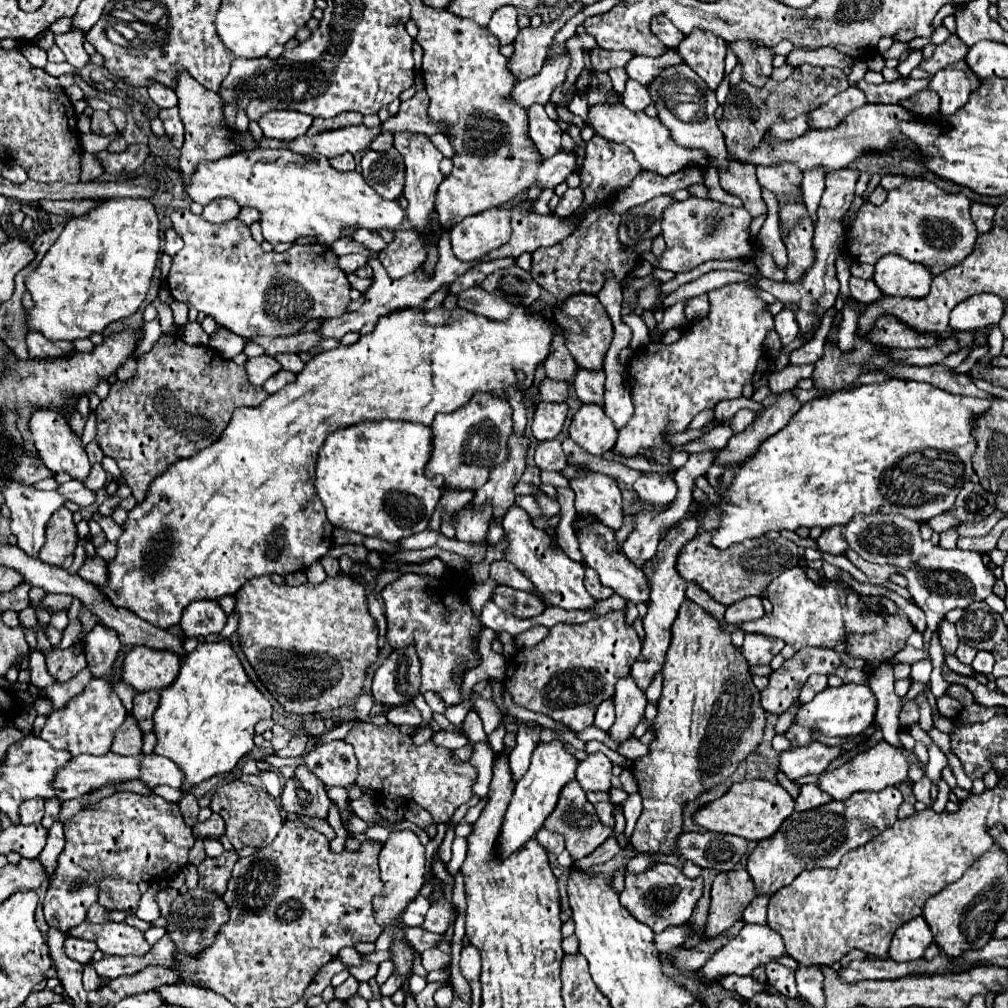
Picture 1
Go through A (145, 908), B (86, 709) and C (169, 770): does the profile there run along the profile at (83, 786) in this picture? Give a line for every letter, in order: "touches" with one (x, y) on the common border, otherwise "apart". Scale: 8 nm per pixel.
A: apart
B: touches (91, 754)
C: touches (139, 766)

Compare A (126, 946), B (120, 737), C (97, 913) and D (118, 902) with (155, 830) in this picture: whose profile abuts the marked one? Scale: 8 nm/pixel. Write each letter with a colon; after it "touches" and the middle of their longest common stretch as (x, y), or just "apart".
A: touches (75, 926)
B: apart
C: touches (87, 910)
D: touches (111, 877)

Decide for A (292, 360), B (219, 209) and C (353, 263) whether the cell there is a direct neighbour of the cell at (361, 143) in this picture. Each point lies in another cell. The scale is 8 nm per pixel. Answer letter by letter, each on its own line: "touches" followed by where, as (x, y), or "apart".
A: apart
B: apart
C: apart

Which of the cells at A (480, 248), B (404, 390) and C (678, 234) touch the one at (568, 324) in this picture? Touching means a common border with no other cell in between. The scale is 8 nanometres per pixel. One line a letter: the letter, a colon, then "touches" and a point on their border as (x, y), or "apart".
A: apart
B: touches (558, 324)
C: apart

